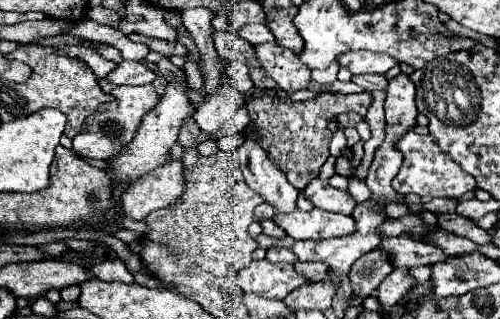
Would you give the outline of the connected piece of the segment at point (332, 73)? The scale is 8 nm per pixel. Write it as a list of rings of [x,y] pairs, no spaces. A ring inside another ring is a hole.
[[[333,62],[323,70],[311,70],[311,78],[319,84],[331,84],[331,82],[337,80],[337,70],[339,70],[339,64]]]

